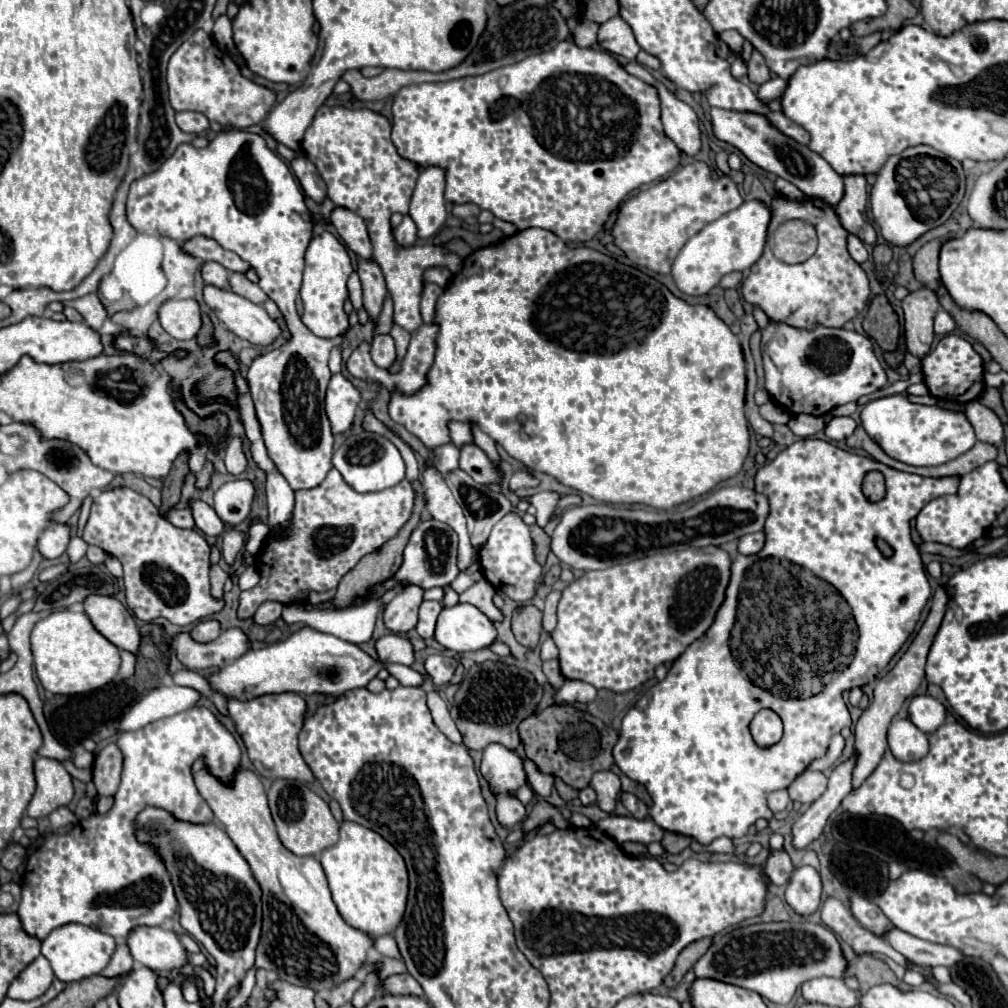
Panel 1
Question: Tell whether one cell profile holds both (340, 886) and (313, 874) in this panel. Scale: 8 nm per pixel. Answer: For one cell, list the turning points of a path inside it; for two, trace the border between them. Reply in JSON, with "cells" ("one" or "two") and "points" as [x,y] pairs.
{"cells":"two","points":[[318,857],[324,868],[334,903],[344,921],[348,925],[352,925],[352,927],[360,929],[360,931],[367,933],[370,937],[375,938]]}

